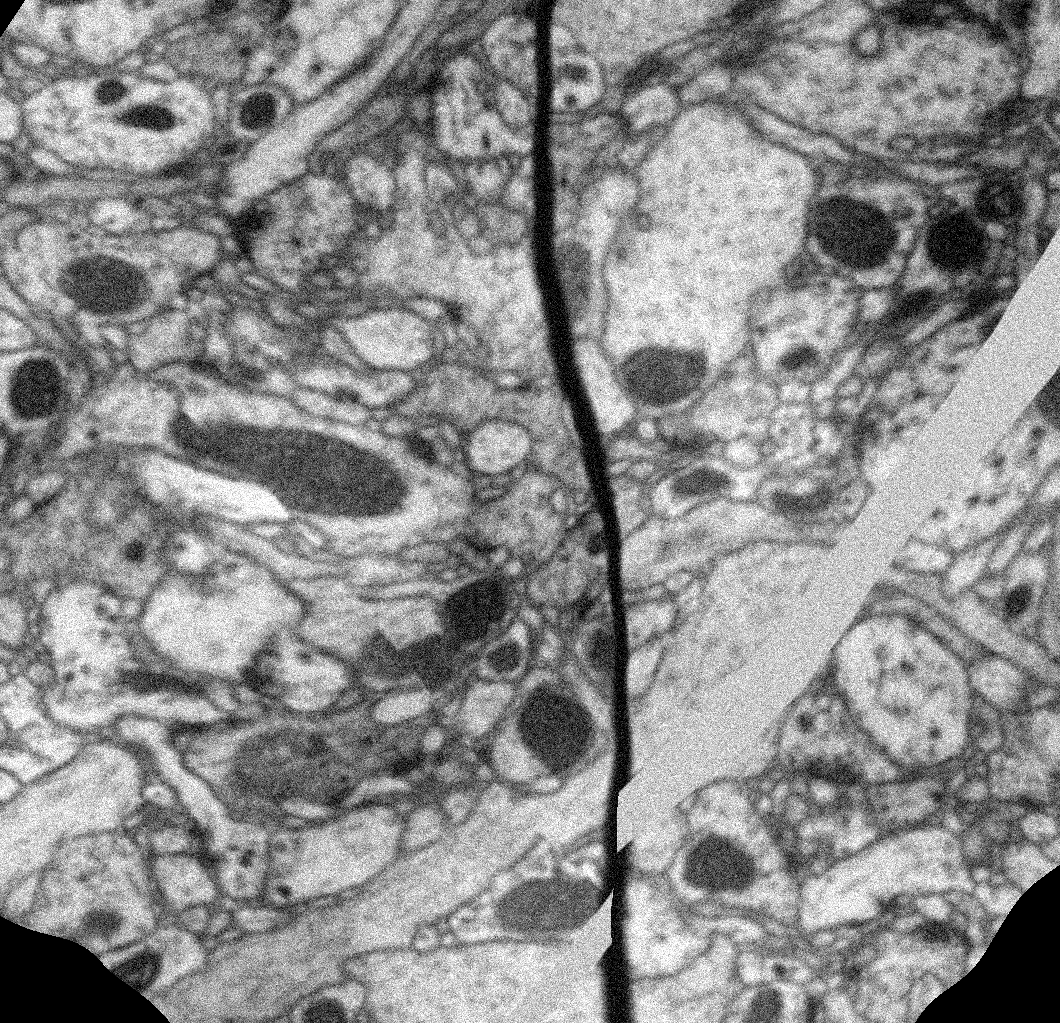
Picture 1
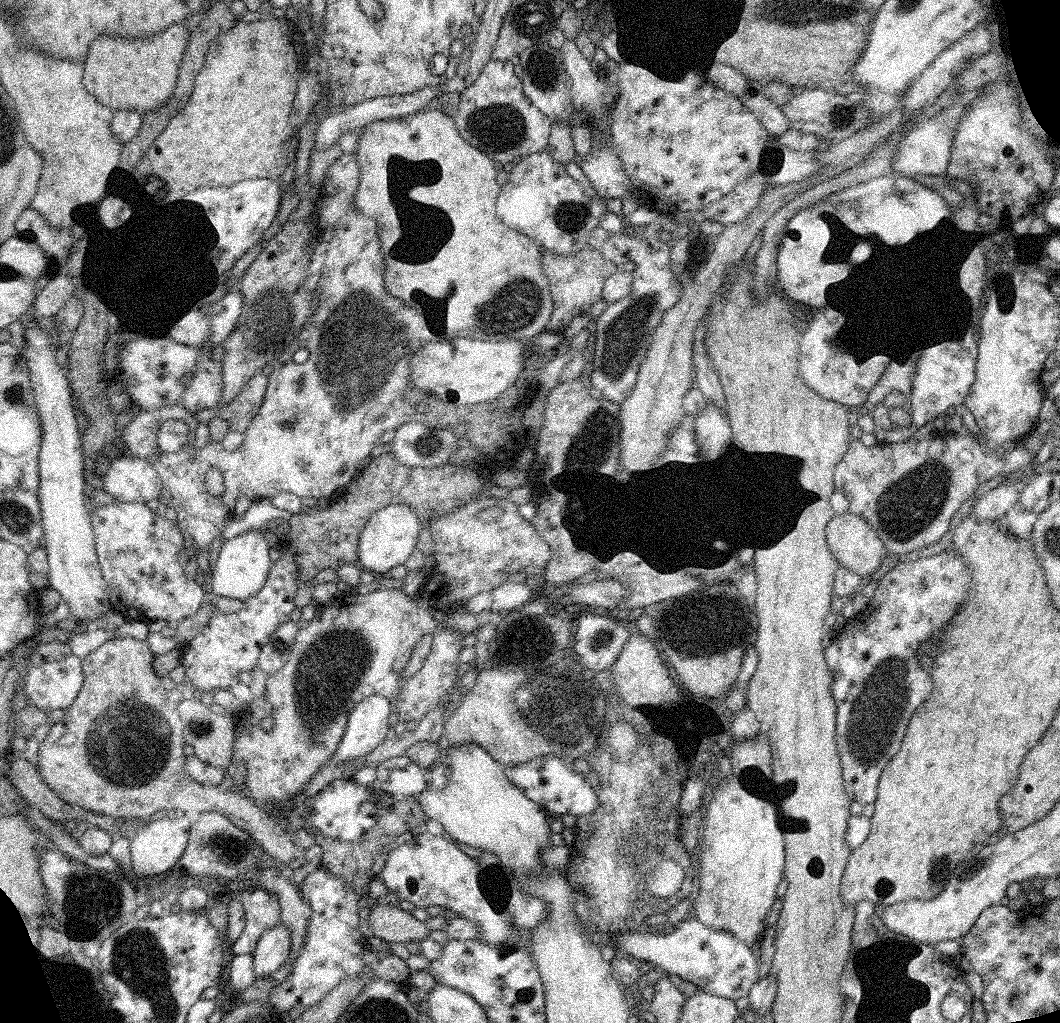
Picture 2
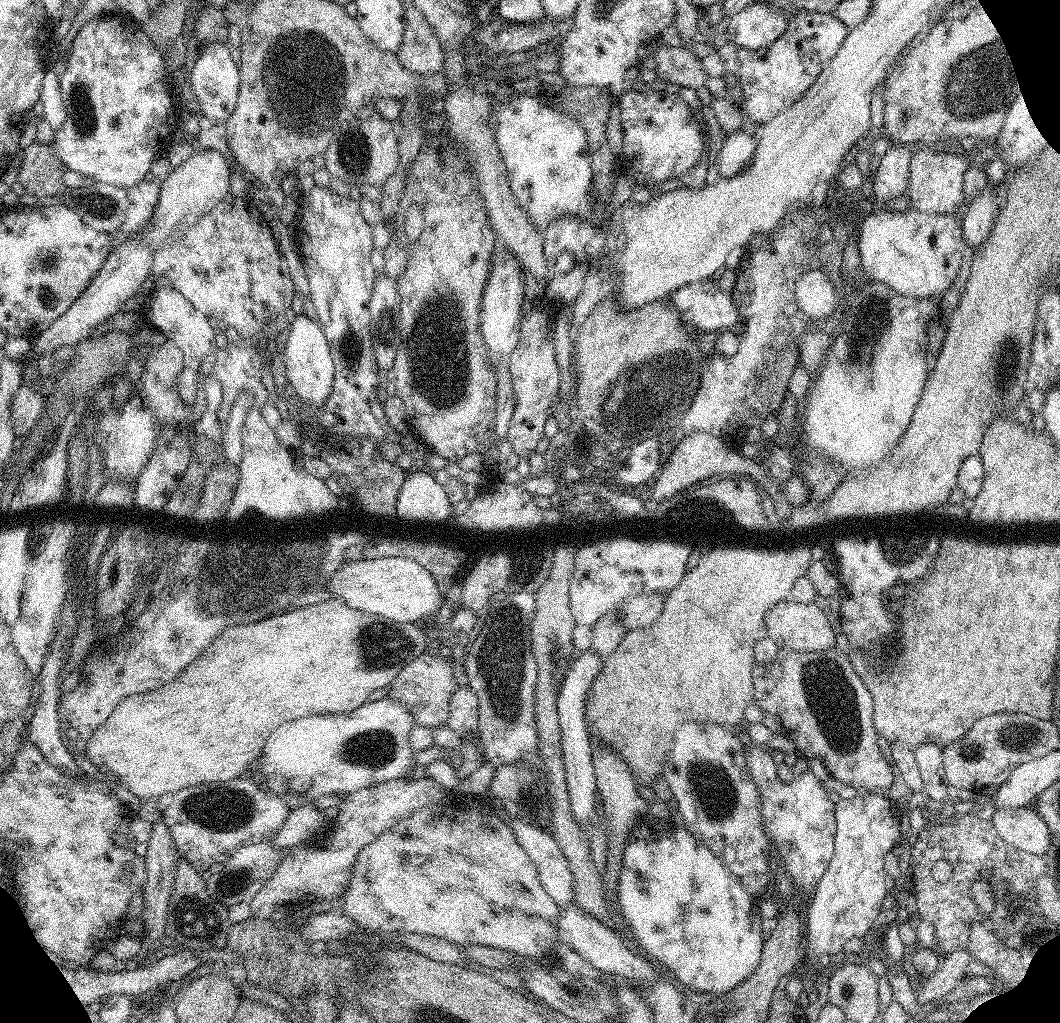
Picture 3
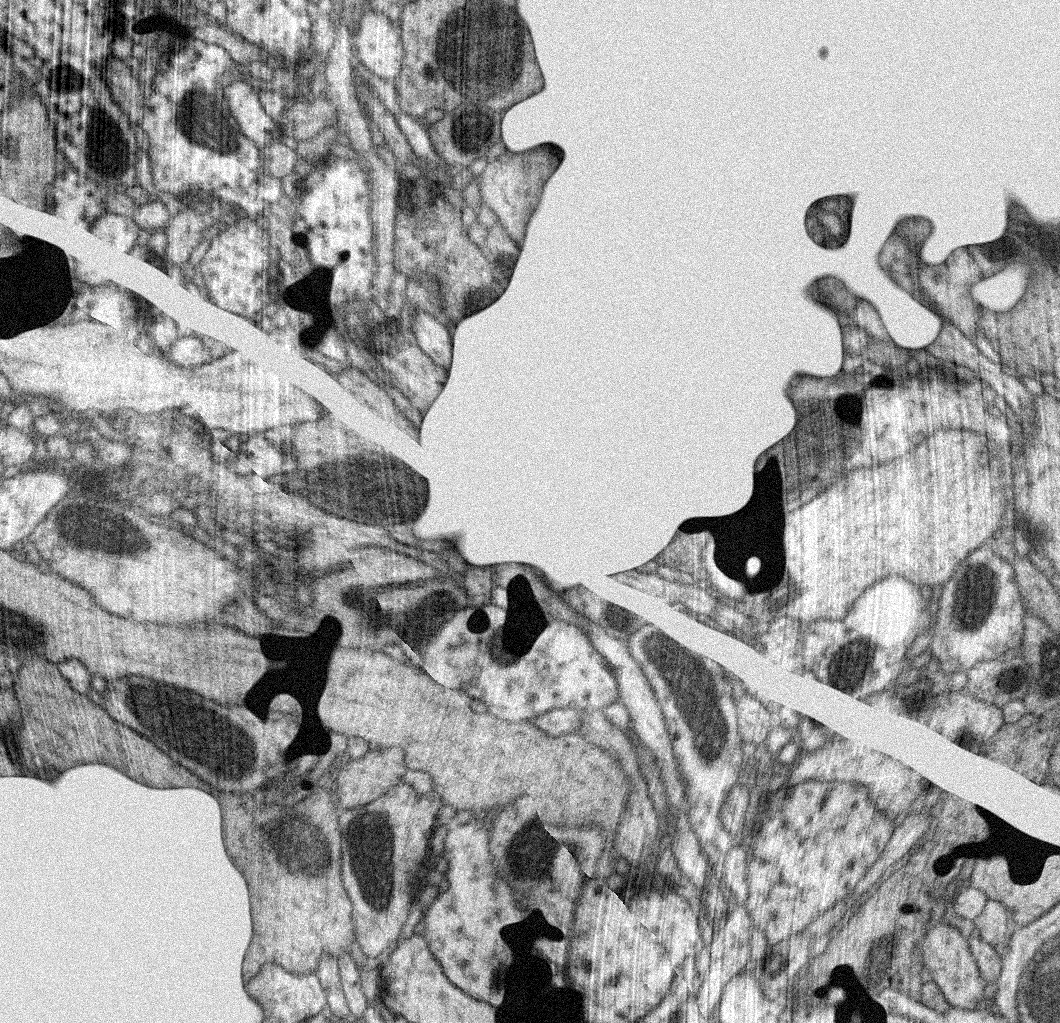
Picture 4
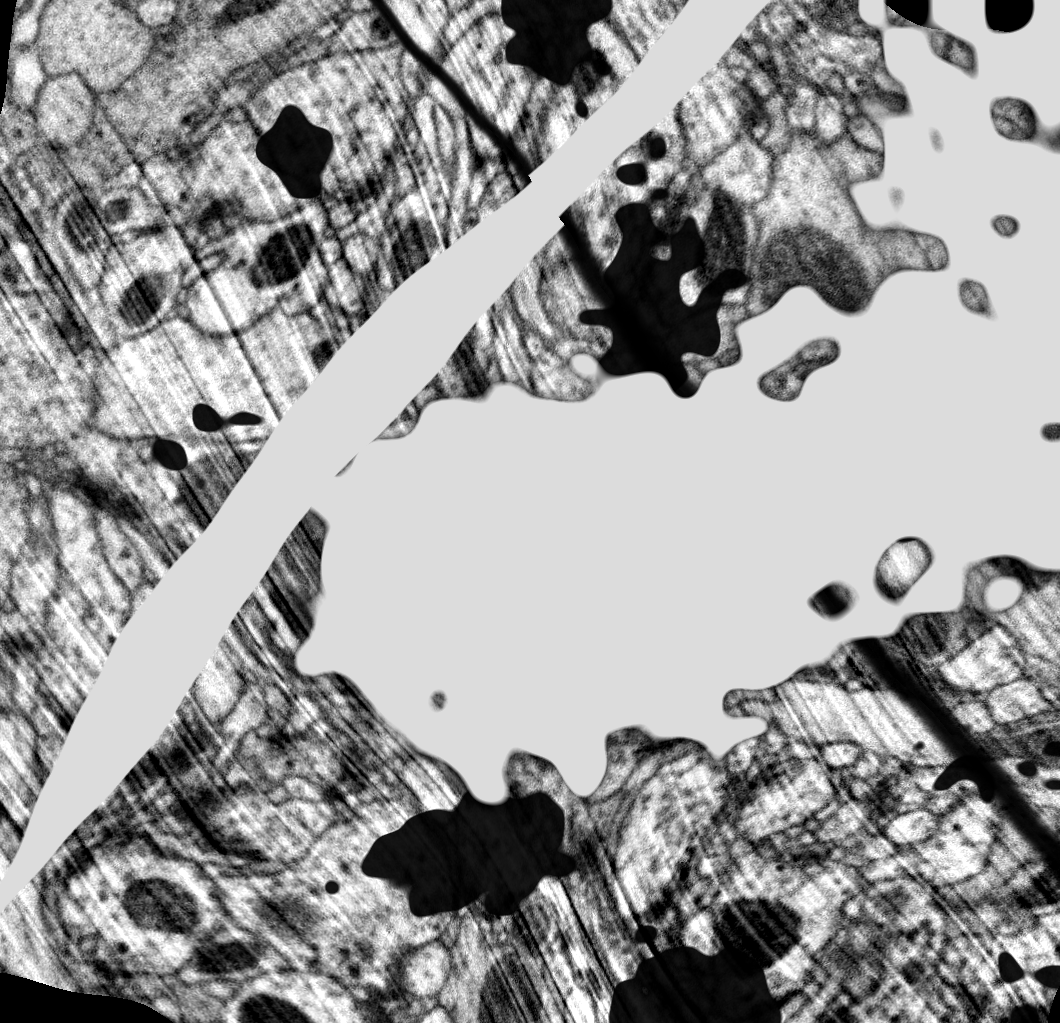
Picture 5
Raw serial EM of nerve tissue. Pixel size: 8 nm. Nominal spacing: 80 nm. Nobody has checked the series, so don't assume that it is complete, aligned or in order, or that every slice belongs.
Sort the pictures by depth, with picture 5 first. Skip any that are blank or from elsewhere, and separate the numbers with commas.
5, 4, 3, 2, 1

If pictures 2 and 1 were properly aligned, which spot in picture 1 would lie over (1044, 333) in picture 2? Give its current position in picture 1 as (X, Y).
(935, 879)

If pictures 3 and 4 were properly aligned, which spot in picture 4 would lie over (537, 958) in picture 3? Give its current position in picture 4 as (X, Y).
(780, 943)

